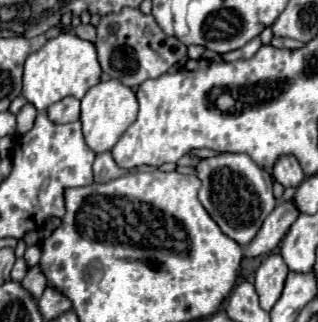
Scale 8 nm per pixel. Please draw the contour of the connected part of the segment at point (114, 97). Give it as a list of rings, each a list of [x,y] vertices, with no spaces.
[[[114,79],[90,87],[80,103],[82,103],[80,121],[82,121],[84,141],[94,153],[110,151],[118,143],[118,137],[122,137],[122,133],[134,123],[134,117],[138,113],[138,101],[132,89]]]

